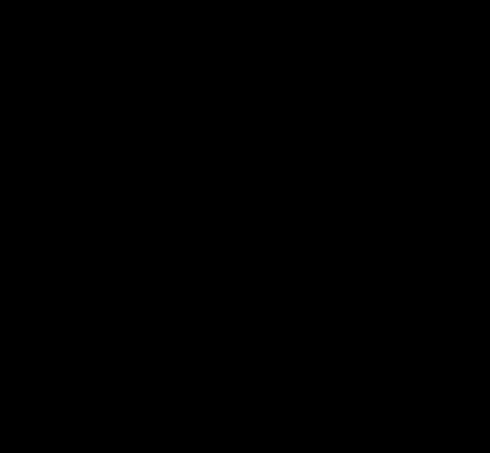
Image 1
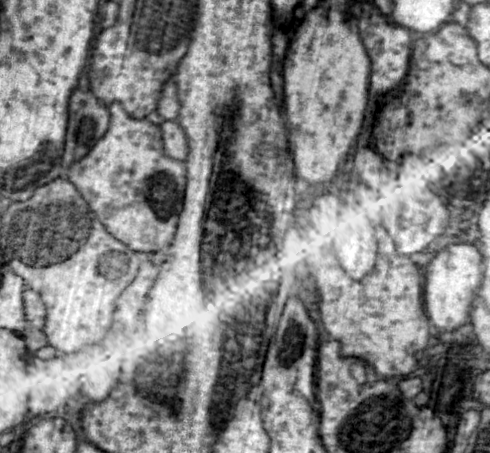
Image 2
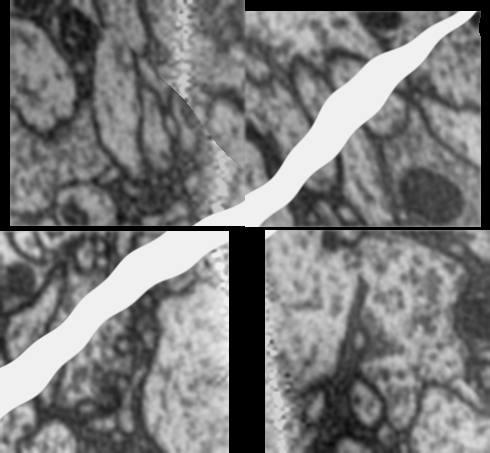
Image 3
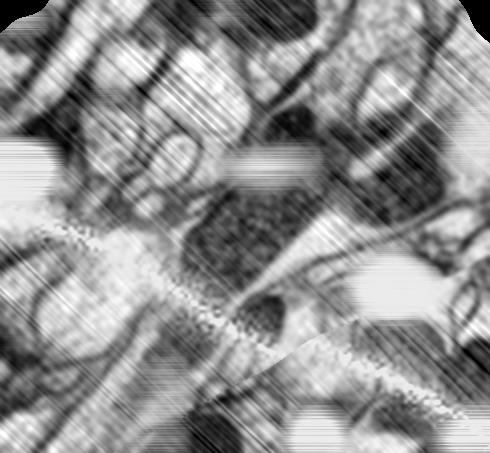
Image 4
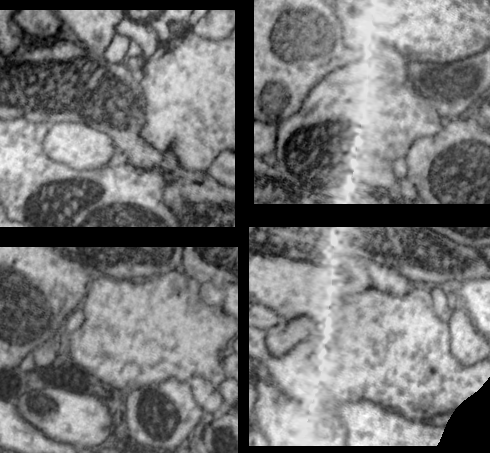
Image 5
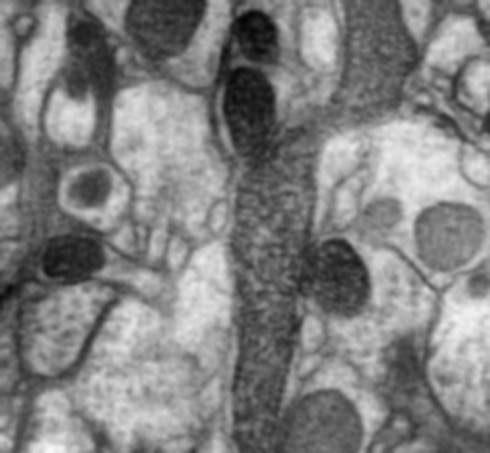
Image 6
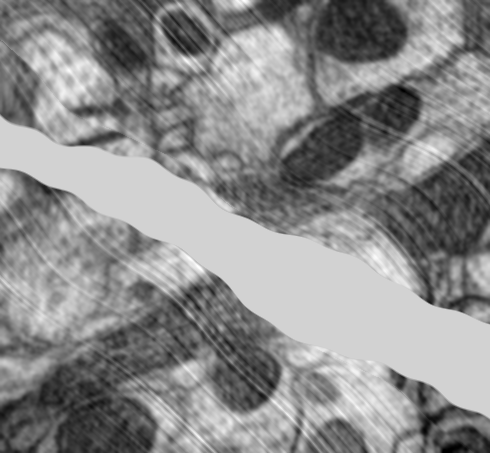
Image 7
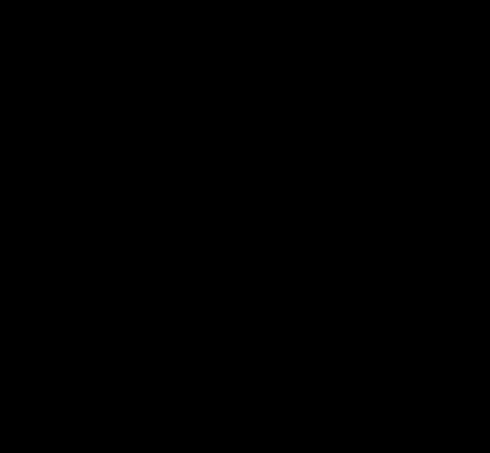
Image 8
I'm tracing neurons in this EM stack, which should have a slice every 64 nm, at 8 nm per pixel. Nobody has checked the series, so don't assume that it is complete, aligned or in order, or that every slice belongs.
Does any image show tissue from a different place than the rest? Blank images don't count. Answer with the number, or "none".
3

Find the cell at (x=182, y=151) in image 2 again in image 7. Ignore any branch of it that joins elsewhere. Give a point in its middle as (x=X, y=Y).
(x=190, y=374)

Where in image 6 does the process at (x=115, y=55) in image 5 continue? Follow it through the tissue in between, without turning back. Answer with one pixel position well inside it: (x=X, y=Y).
(x=443, y=82)

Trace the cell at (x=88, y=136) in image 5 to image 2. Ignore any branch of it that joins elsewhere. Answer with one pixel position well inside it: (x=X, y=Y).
(x=240, y=447)

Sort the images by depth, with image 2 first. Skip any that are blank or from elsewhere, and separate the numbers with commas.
2, 4, 6, 7, 5

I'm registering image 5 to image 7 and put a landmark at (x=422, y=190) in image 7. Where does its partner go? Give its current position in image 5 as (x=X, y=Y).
(x=101, y=123)

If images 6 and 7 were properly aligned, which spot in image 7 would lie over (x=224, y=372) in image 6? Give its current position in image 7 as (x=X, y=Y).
(x=110, y=323)

